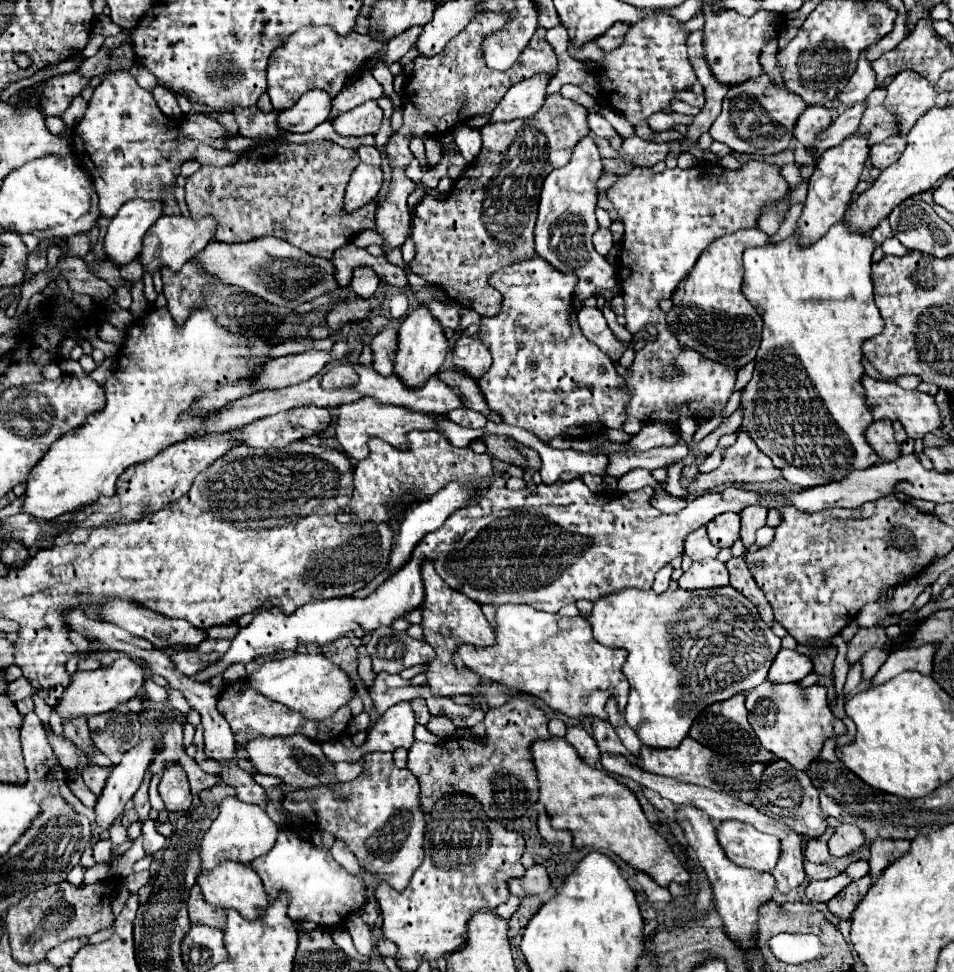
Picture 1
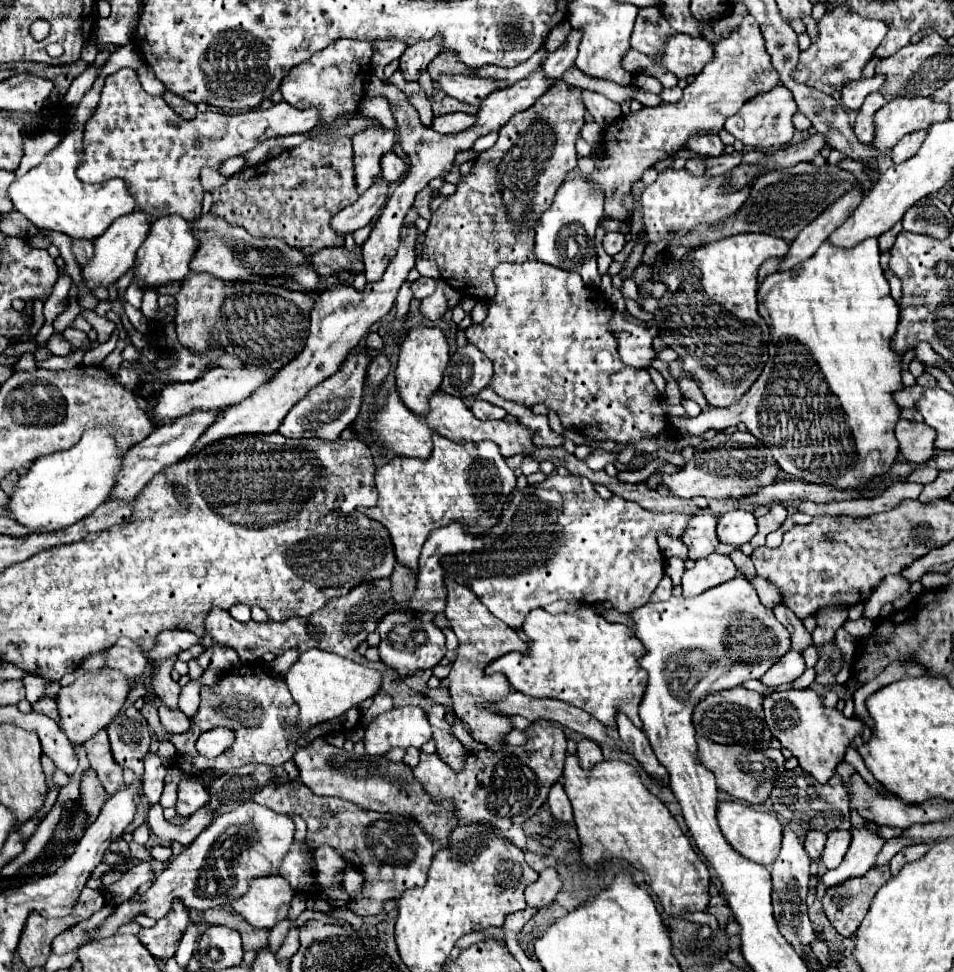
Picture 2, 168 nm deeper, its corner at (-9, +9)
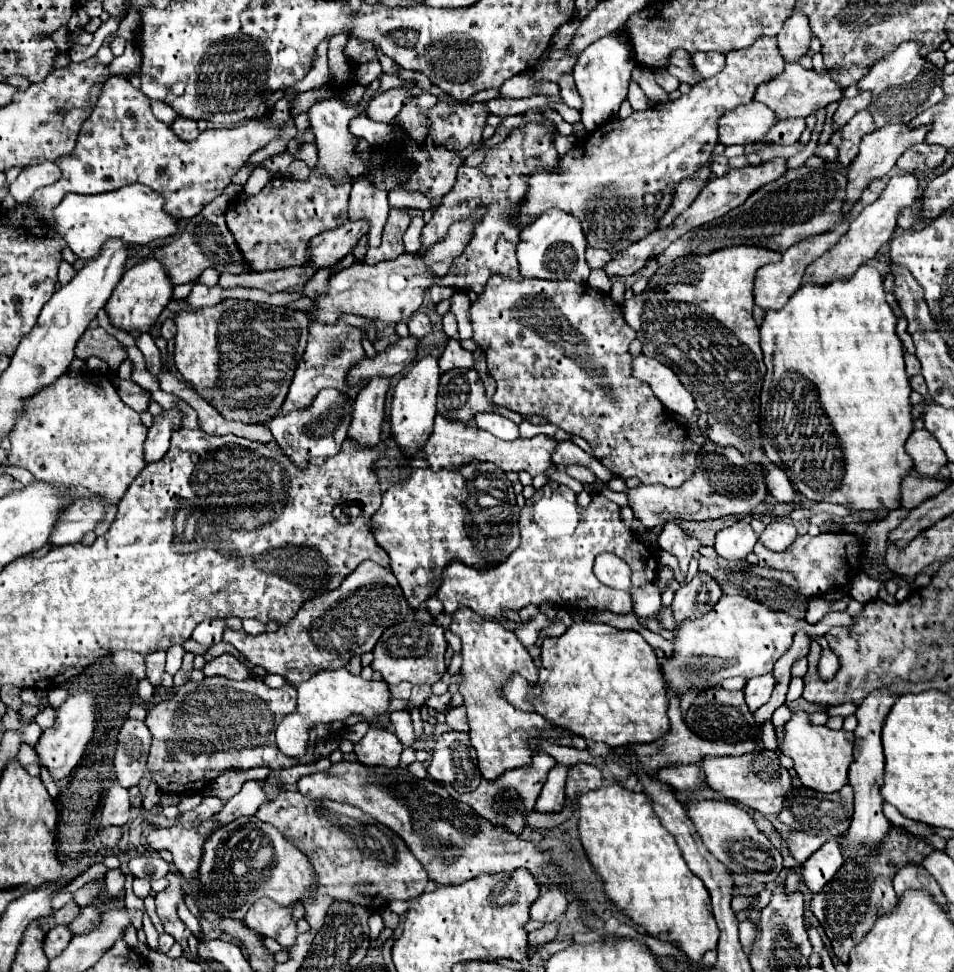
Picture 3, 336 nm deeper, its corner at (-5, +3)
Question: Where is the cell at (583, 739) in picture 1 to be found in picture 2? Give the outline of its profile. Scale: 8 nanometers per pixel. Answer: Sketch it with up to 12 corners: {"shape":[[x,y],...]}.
{"shape":[[590,739],[578,743],[576,757],[584,769],[604,761],[602,749]]}

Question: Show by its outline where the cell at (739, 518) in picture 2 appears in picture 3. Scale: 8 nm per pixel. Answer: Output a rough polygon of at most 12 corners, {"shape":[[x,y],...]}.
{"shape":[[738,519],[716,533],[714,549],[724,559],[742,561],[758,537]]}

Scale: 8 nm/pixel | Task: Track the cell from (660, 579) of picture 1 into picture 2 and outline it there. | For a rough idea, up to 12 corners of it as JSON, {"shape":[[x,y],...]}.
{"shape":[[664,575],[650,599],[666,601],[672,595],[672,581]]}

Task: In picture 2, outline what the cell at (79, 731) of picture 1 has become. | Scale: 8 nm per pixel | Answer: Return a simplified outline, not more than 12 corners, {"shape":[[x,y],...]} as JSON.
{"shape":[[106,731],[86,741],[90,767],[108,795],[126,785]]}

